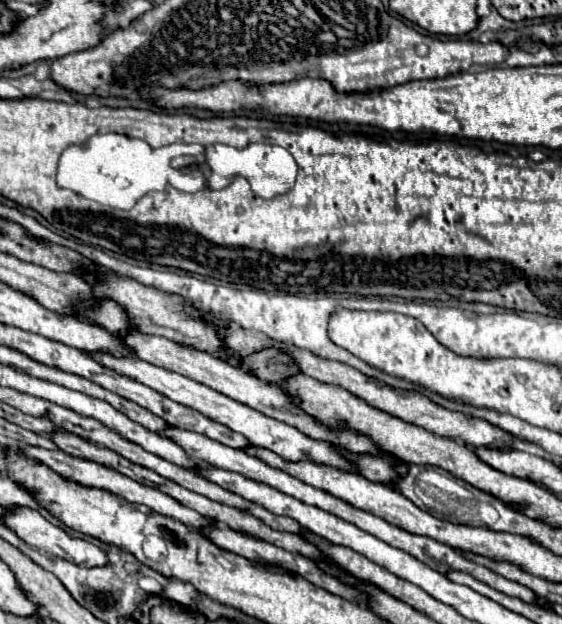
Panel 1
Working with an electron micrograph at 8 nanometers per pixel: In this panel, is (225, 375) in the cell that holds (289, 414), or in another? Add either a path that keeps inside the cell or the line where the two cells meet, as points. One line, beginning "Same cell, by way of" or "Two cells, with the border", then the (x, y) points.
Same cell, by way of (287, 409), (250, 387)

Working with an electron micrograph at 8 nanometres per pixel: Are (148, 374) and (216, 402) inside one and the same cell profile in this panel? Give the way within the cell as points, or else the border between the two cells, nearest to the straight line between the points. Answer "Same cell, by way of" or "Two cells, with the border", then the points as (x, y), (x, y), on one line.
Same cell, by way of (189, 386)

